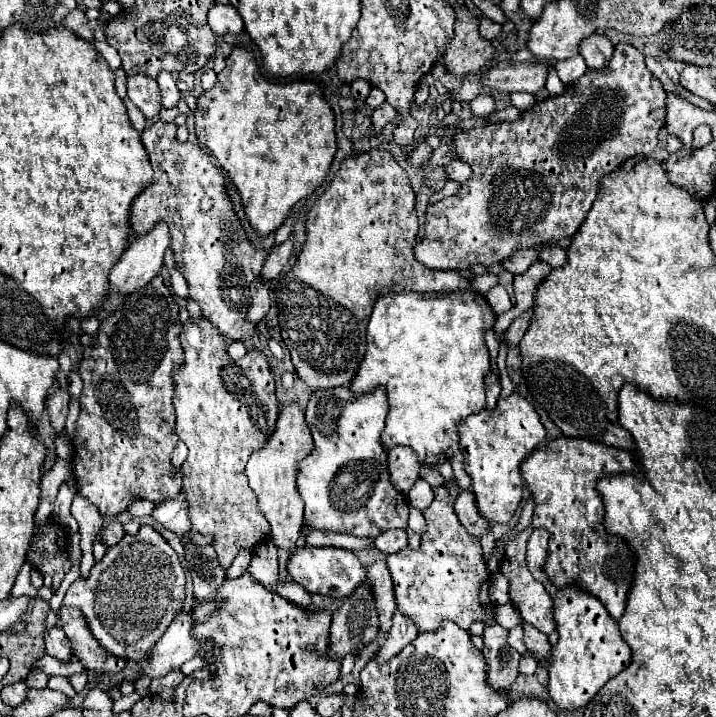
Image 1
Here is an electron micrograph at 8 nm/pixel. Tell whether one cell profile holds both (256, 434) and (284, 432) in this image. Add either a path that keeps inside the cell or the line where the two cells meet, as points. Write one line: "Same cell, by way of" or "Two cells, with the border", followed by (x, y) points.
Two cells, with the border (264, 514), (259, 508), (257, 495), (249, 486), (246, 466), (251, 454), (255, 450), (260, 450), (271, 437), (271, 434), (273, 434), (281, 407)

